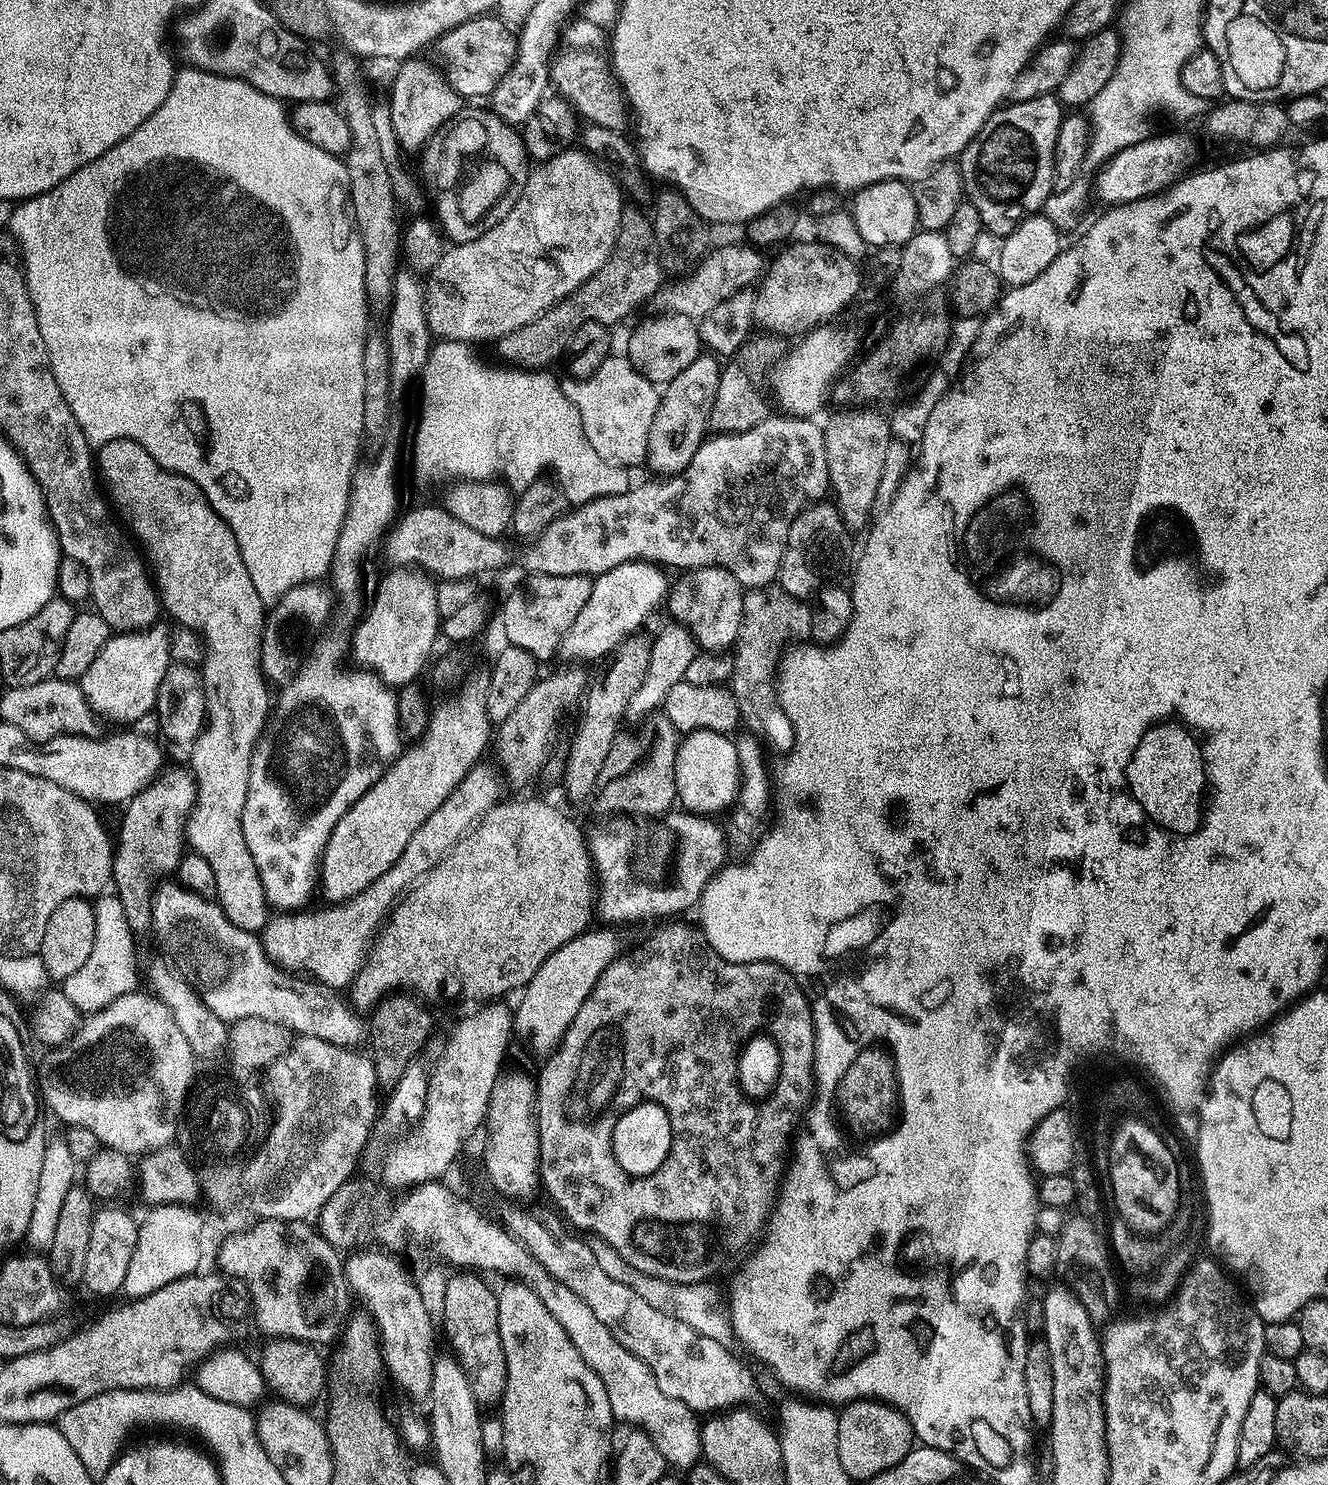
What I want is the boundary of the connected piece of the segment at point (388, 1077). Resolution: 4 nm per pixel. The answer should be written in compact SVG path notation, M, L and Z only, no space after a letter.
M389 994L372 1009L372 1021L366 1024L366 1040L372 1043L370 1055L376 1082L381 1089L391 1090L398 1086L402 1076L413 1067L412 1059L423 1050L432 1032L432 1016L423 1006L419 999L411 995Z

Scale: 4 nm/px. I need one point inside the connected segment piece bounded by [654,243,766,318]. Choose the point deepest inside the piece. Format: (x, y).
(723, 271)

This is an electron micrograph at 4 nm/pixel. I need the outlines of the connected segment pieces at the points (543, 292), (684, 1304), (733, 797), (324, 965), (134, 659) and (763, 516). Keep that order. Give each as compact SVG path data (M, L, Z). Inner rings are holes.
M576 150L557 152L556 155L543 161L539 166L533 167L529 171L526 186L522 190L518 202L514 202L510 214L506 214L506 218L502 218L502 222L498 222L498 226L486 230L486 234L482 234L482 238L474 238L465 244L452 244L445 251L442 262L438 262L438 266L434 266L434 270L427 273L424 284L424 310L428 329L432 332L433 337L440 340L459 340L460 343L469 346L484 344L487 340L489 342L501 340L510 330L518 330L518 326L526 326L526 322L534 322L534 318L538 318L547 308L553 308L559 300L564 300L574 289L586 283L604 265L606 258L610 258L616 235L620 229L620 216L626 207L625 201L620 201L622 189L617 177L603 172L596 165L599 163L588 152L584 150L572 151Z
M596 1238L591 1241L594 1250L594 1259L598 1261L600 1267L609 1278L614 1278L614 1282L622 1282L622 1286L630 1286L638 1298L646 1298L654 1310L662 1310L686 1322L686 1326L694 1326L706 1338L714 1338L719 1344L728 1344L733 1339L734 1333L729 1317L722 1307L722 1292L715 1288L715 1283L705 1282L703 1284L675 1284L670 1280L658 1279L645 1272L640 1272L622 1254L618 1254L609 1244Z
M695 728L683 733L674 758L676 798L681 809L697 814L716 814L724 806L737 803L740 786L736 741L731 735Z
M481 762L471 768L454 786L450 798L414 830L406 850L386 870L386 874L374 878L366 890L354 894L348 900L329 903L328 908L309 910L284 910L273 915L264 931L259 933L260 944L268 959L283 968L286 972L303 974L313 980L319 980L328 988L344 990L351 985L358 970L364 964L365 955L374 939L377 930L385 923L390 909L403 897L404 893L426 875L467 832L472 831L480 817L501 799L500 784L497 773Z
M153 626L140 632L109 635L106 646L98 650L98 658L90 662L90 670L79 678L79 686L90 710L101 721L113 720L116 726L132 726L135 720L156 707L158 686L166 674L172 655L168 649L167 627Z
M776 414L769 415L768 419L758 422L758 426L754 426L754 430L746 430L745 432L735 432L729 436L721 436L719 434L713 435L711 438L705 439L704 443L700 445L698 454L694 454L694 458L690 458L690 466L686 466L686 470L679 472L677 476L670 476L664 479L661 479L660 484L640 484L637 486L629 487L628 491L623 492L622 494L614 494L613 496L599 496L597 500L588 500L584 504L575 505L571 510L565 510L561 516L557 517L556 520L550 522L548 526L541 529L539 535L531 541L532 544L524 552L524 568L525 573L535 574L537 576L590 576L597 577L602 574L606 574L606 570L614 570L614 566L622 566L626 562L631 560L643 560L650 564L655 564L657 566L663 566L665 569L671 570L671 568L680 568L679 570L687 570L689 568L725 568L730 570L730 574L734 574L734 578L738 578L738 582L745 589L749 588L766 588L769 587L779 577L780 574L780 563L782 562L782 554L784 549L788 546L788 535L790 534L790 526L794 522L794 518L798 515L800 511L806 507L809 502L816 502L821 499L820 496L823 492L827 493L829 491L830 485L828 483L828 463L826 462L826 442L824 441L824 429L818 423L815 424L815 419L812 418L801 418L798 416L793 416L791 414Z

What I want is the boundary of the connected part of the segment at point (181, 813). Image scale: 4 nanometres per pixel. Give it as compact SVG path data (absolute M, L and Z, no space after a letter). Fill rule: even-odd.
M187 767L184 768L161 771L151 784L147 784L137 796L123 805L124 817L120 820L121 826L113 855L112 884L117 888L116 895L127 908L151 903L157 886L175 873L184 855L184 827L189 812L196 804L196 780L193 773Z

